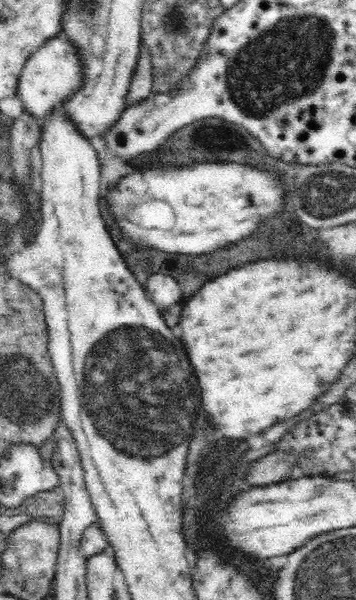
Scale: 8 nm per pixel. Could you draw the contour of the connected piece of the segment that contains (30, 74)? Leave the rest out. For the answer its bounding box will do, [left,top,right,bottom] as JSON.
[18,29,88,120]

